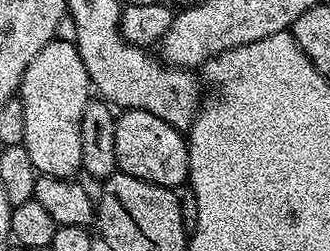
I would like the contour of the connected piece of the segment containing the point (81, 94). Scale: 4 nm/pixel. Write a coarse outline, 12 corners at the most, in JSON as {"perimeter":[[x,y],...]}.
{"perimeter":[[52,39],[26,65],[18,97],[37,172],[82,161],[90,102],[75,42]]}

